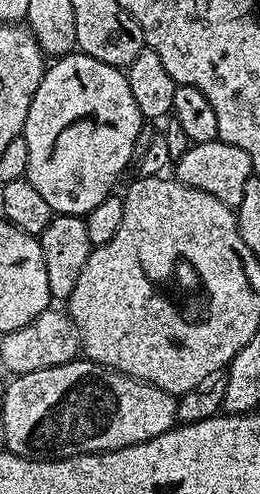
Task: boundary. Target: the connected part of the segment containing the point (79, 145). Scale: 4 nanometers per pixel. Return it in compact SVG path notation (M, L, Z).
M81 52L65 54L62 58L51 61L47 65L46 72L40 80L40 88L36 88L36 96L32 96L32 104L28 108L26 123L20 135L28 144L28 168L26 169L25 178L32 184L32 188L36 188L36 192L40 192L40 196L44 196L44 201L48 203L48 208L52 208L55 215L77 214L85 216L90 213L92 208L96 208L96 204L100 204L100 200L111 197L113 190L110 189L117 184L118 177L125 172L130 158L132 162L135 157L134 145L136 144L136 136L143 125L144 119L140 108L136 108L136 100L132 97L132 88L128 88L128 80L119 67L109 66Z

